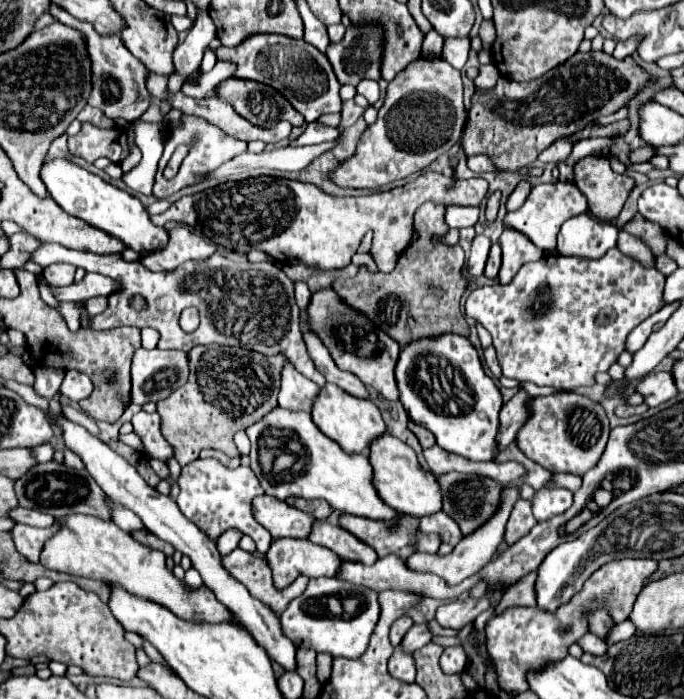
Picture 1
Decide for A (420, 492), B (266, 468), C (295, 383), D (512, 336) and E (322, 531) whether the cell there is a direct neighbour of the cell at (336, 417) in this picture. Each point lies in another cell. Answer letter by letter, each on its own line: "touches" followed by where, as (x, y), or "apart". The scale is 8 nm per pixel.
A: touches (374, 439)
B: touches (333, 439)
C: touches (314, 400)
D: apart
E: apart

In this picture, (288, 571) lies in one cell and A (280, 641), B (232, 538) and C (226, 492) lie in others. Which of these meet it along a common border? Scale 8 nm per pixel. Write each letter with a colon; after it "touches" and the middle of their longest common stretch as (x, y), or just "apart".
A: apart
B: apart
C: touches (269, 547)

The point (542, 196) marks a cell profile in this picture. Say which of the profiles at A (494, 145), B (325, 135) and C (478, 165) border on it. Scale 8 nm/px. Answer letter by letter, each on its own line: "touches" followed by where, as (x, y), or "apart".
A: apart
B: apart
C: apart

